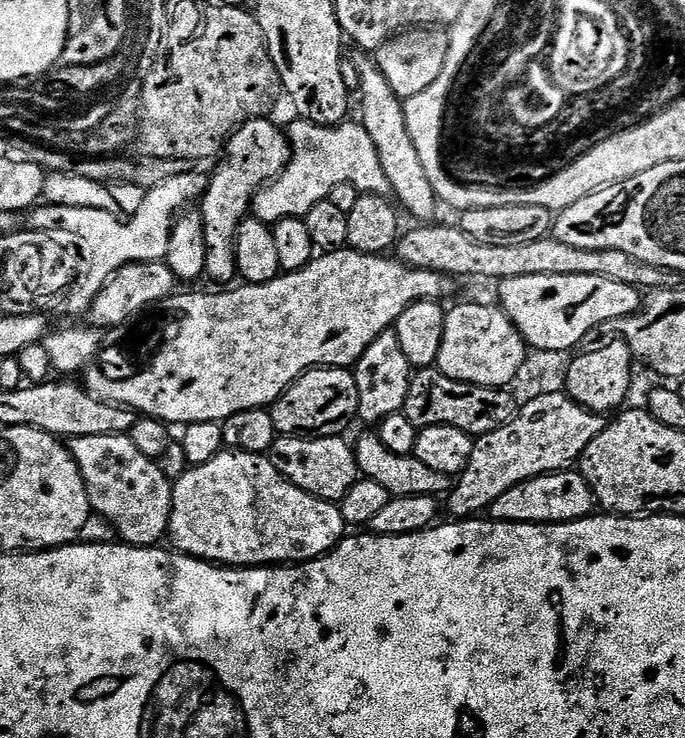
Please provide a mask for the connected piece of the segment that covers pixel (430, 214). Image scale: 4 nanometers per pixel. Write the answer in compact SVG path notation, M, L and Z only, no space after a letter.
M360 54L360 57L355 57L354 63L356 65L356 69L358 70L358 74L360 75L360 83L358 85L358 93L360 92L360 116L358 116L359 123L364 125L364 129L366 130L366 134L370 134L370 142L374 144L374 150L378 154L378 162L382 166L382 174L386 176L386 182L388 183L388 190L389 193L394 197L396 195L396 198L394 197L395 203L399 205L401 209L402 207L405 208L406 211L409 212L410 215L413 216L413 221L416 222L432 222L437 219L436 216L436 208L438 209L438 201L436 198L436 191L434 190L434 186L430 186L430 178L426 178L426 170L422 167L422 160L418 158L418 150L414 150L414 144L412 142L412 139L410 138L410 134L407 133L407 126L406 126L406 118L404 117L404 106L401 100L401 97L398 97L394 94L394 90L390 90L390 82L386 82L386 78L382 74L382 70L380 67L378 67L375 62L373 62L371 59L368 60L366 57L367 55Z

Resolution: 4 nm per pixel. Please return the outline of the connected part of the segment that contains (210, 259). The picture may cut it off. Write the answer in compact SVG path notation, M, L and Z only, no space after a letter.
M257 118L247 120L241 124L235 132L229 135L222 148L222 155L219 157L220 165L208 176L208 188L204 192L198 204L198 211L204 223L204 238L206 240L204 276L207 279L217 280L217 285L228 286L237 279L236 254L234 251L234 241L236 239L236 227L249 215L252 205L252 198L258 191L258 186L263 186L270 180L275 180L279 176L284 165L288 162L290 149L283 131L280 132L268 121L268 118Z

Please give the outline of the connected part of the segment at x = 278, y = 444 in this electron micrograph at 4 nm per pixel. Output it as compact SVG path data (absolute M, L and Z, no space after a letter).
M277 435L272 444L272 464L294 486L306 490L310 495L323 500L339 502L361 479L360 467L351 443L338 436L282 436Z

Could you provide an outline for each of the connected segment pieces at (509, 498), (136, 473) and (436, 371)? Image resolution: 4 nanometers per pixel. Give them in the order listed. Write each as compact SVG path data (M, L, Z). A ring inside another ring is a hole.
M565 470L527 480L510 490L506 490L506 494L502 494L492 503L490 516L493 520L505 520L511 524L565 524L571 520L582 520L585 516L593 515L593 512L594 501L590 486L584 481L579 471Z
M127 434L74 436L67 441L66 447L80 467L93 513L108 521L123 543L150 548L168 536L173 481L158 470L156 461L146 458L146 454L130 442Z
M433 366L413 371L411 380L408 381L406 390L406 402L403 414L410 418L410 422L418 430L430 426L454 426L454 430L462 430L470 437L485 436L510 422L518 411L518 400L511 396L508 388L491 388L490 386L478 386L470 382L458 382L454 378L446 378L440 369Z

